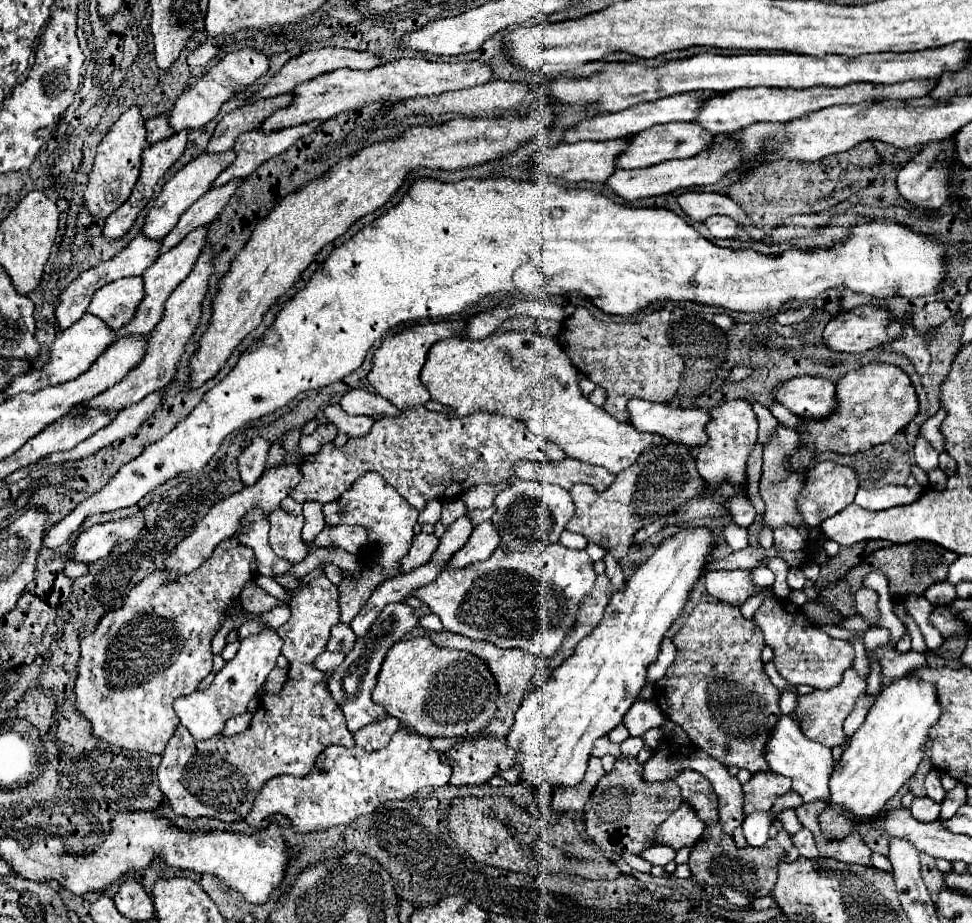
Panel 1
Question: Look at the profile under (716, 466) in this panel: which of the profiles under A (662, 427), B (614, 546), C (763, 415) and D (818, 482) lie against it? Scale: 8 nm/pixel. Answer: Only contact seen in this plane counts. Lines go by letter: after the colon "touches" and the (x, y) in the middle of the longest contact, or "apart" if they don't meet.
A: touches (705, 430)
B: touches (698, 471)
C: touches (757, 420)
D: apart

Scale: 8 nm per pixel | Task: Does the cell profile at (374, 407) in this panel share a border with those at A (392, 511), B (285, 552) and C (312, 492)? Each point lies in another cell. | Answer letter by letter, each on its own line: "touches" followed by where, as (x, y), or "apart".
A: apart
B: apart
C: touches (389, 414)

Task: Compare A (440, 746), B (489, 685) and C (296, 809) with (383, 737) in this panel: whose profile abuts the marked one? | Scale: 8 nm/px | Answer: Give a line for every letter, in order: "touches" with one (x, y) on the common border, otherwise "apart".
A: apart
B: touches (396, 718)
C: touches (378, 749)

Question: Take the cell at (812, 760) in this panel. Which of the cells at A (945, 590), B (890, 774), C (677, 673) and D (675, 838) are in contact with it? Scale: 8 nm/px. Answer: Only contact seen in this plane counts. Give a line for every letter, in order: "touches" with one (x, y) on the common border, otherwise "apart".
A: apart
B: touches (828, 783)
C: touches (765, 744)
D: apart

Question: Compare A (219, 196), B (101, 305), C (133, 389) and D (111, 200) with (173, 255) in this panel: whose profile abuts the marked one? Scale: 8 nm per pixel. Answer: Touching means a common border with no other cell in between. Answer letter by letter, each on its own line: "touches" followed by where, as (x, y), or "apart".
A: touches (183, 238)
B: touches (136, 307)
C: touches (173, 290)
D: apart

